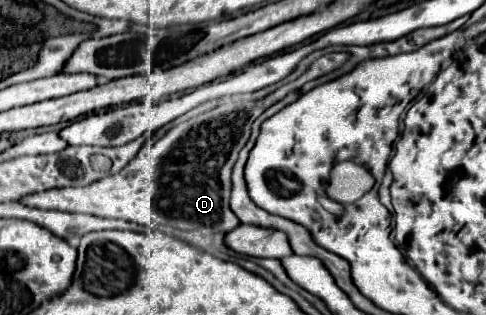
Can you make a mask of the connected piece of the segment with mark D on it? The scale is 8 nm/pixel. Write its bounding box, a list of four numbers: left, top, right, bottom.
[20,54,350,232]

